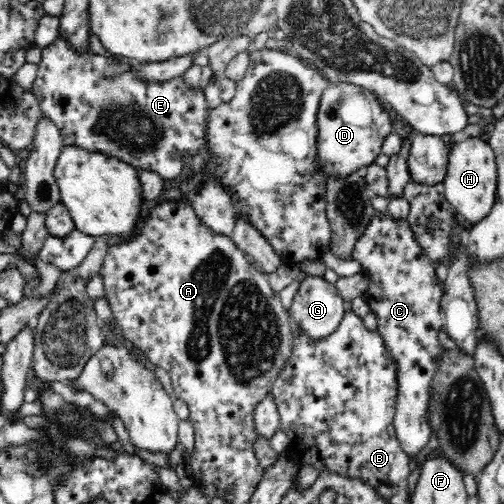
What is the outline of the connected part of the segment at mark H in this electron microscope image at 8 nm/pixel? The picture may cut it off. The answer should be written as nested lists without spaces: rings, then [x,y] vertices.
[[[468,137],[450,145],[448,174],[443,180],[445,197],[455,213],[470,225],[482,222],[496,202],[498,167],[492,147],[480,137]]]

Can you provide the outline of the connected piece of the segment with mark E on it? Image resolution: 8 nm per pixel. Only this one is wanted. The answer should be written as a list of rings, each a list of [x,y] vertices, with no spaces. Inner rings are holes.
[[[58,38],[43,50],[30,91],[36,96],[42,113],[58,125],[68,146],[116,155],[116,158],[140,171],[154,170],[166,180],[175,179],[187,163],[182,159],[182,154],[194,156],[202,145],[206,145],[209,110],[204,91],[200,84],[190,88],[182,77],[168,82],[144,82],[135,78],[129,64],[121,60],[110,55],[96,55],[92,50],[84,57],[76,57],[70,47]]]

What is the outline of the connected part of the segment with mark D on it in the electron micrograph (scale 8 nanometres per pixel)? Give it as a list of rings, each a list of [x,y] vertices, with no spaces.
[[[332,83],[320,98],[318,157],[328,176],[366,168],[381,153],[383,138],[392,130],[391,118],[377,96],[352,84]]]

